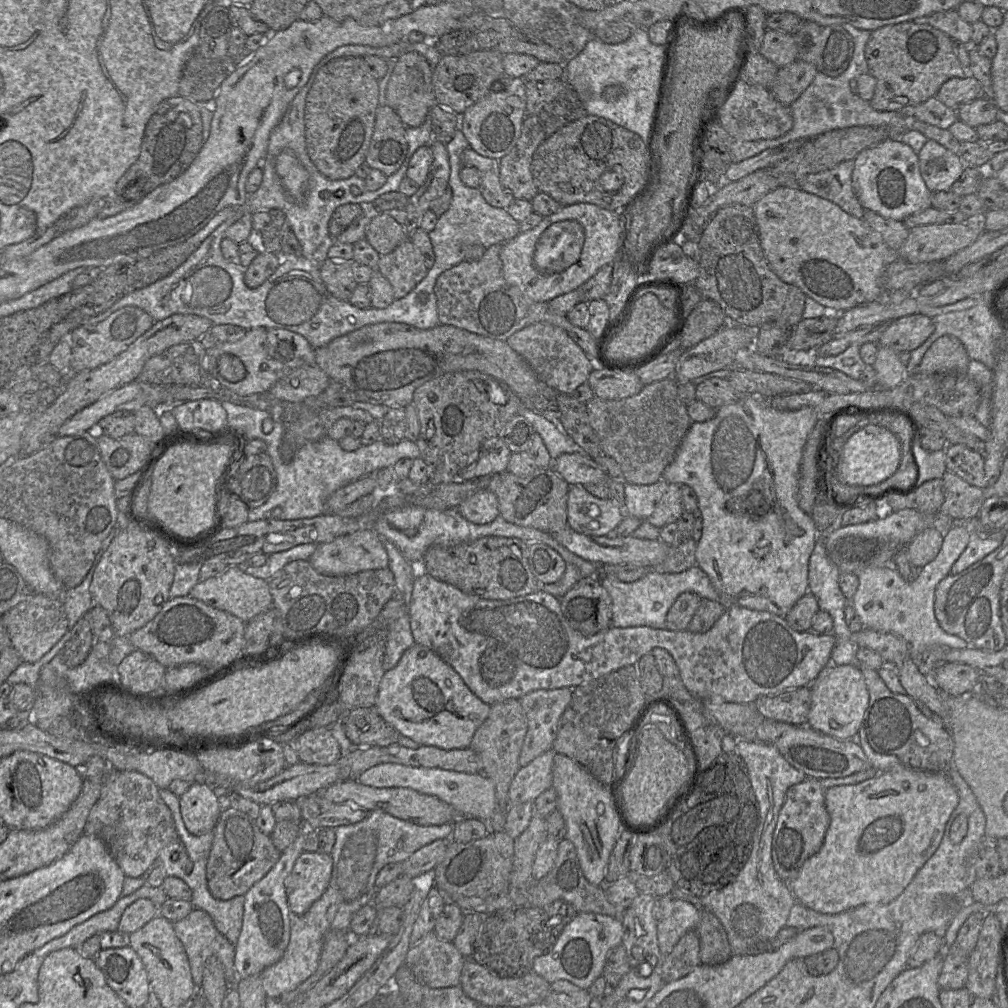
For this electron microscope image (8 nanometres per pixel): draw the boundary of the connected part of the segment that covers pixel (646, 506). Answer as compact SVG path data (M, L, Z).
M664 479L650 485L624 483L626 516L633 516L643 521L653 513L657 503L667 491L669 483Z

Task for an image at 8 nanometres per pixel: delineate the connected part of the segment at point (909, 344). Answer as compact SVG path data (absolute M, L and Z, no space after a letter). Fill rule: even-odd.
M913 314L891 321L879 338L878 345L896 352L911 352L920 347L934 332L932 318Z

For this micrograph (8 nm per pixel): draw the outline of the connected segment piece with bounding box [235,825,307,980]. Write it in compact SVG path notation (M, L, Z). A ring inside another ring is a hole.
M303 825L303 831L290 844L281 855L277 863L257 883L255 883L244 895L244 914L241 932L235 945L235 968L239 979L258 975L267 967L277 963L285 953L290 941L291 919L287 902L287 894L284 886L286 877L303 850L305 832L307 827Z

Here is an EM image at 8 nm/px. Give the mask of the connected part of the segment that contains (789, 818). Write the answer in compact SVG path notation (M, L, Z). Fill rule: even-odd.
M806 777L788 788L772 837L772 861L778 876L789 883L803 863L821 848L830 817L825 806L825 790L820 779Z

